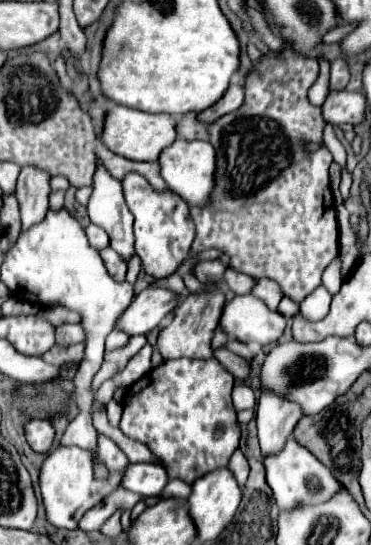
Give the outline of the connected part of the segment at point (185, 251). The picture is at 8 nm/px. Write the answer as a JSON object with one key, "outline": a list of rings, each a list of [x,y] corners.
{"outline":[[[130,173],[124,181],[124,197],[128,203],[130,213],[134,215],[134,235],[136,235],[136,253],[142,259],[142,269],[146,275],[152,275],[154,279],[166,279],[174,275],[180,265],[190,257],[190,247],[196,237],[196,227],[190,221],[188,203],[182,201],[182,197],[166,191],[156,193],[144,177],[138,177],[136,173]]]}

